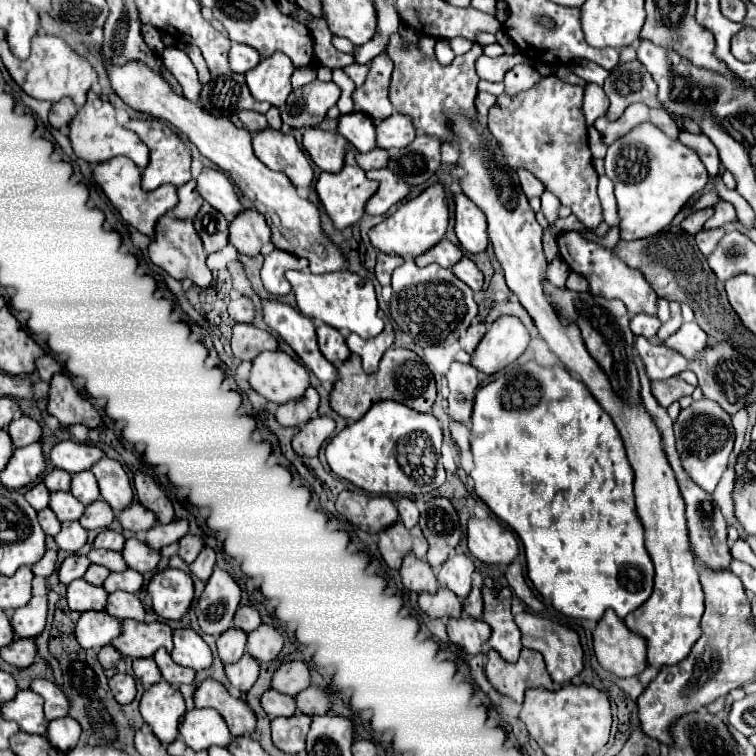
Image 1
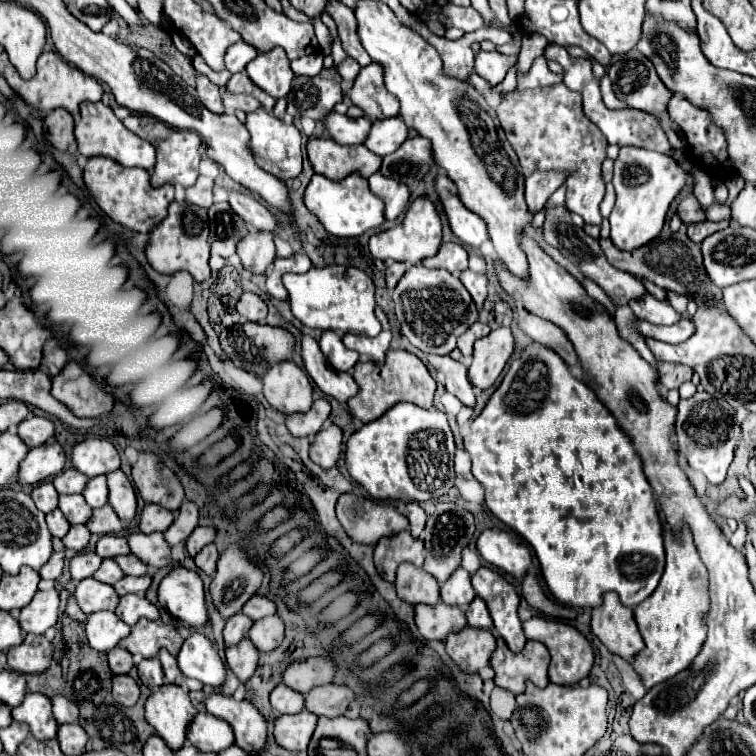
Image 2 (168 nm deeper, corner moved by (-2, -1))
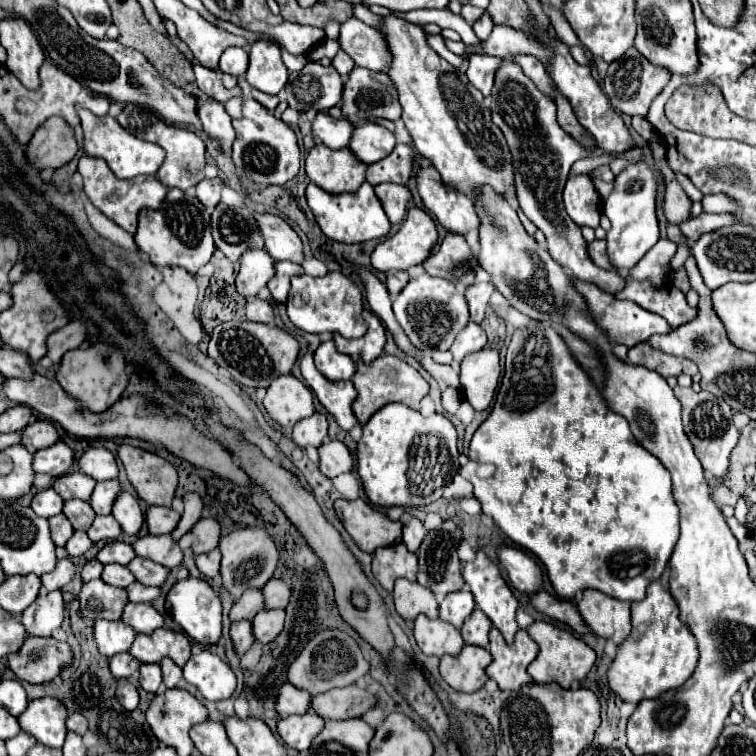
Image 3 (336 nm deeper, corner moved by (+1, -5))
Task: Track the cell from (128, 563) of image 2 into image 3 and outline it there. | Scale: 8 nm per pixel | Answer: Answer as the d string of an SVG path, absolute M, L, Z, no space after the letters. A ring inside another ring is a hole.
M135 558L133 562L129 562L129 566L127 566L133 574L135 574L135 578L141 582L141 584L145 584L145 586L161 586L165 580L167 580L167 576L169 576L169 568L165 568L165 566L161 566L161 564L155 564L155 562L151 562L151 560L145 560L145 558Z

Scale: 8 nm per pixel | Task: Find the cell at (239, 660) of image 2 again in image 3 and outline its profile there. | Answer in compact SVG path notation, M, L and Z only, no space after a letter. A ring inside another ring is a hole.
M241 620L241 622L231 624L231 638L233 638L233 644L235 644L239 656L243 656L251 648L251 644L255 640L253 624L249 620Z

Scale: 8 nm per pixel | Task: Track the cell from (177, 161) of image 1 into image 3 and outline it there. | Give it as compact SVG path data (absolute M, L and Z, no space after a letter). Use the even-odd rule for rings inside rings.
M127 104L121 110L121 114L117 116L117 122L127 132L131 132L133 136L137 136L141 140L147 140L147 142L155 142L167 152L165 162L159 168L157 176L169 188L189 190L189 188L197 186L205 178L205 142L195 132L191 132L187 128L177 128L177 126L165 124L151 108L143 108L143 106L135 106L135 104Z

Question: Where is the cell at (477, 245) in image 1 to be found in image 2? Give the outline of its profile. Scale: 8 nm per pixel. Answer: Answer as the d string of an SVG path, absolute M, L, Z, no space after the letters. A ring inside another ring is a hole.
M440 174L436 178L436 190L440 194L440 200L442 200L452 232L464 244L472 248L480 248L488 240L488 230L486 230L484 220L462 204L462 200L458 198L458 188L446 174Z

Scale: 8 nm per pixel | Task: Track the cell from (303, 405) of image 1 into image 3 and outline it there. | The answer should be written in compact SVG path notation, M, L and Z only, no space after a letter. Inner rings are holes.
M315 412L309 418L303 418L293 426L293 440L301 448L307 446L319 448L325 438L327 438L327 418L319 412Z

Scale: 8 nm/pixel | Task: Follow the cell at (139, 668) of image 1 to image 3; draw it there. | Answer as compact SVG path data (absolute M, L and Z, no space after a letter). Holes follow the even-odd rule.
M141 664L139 684L147 692L157 692L161 686L161 666L159 664Z

